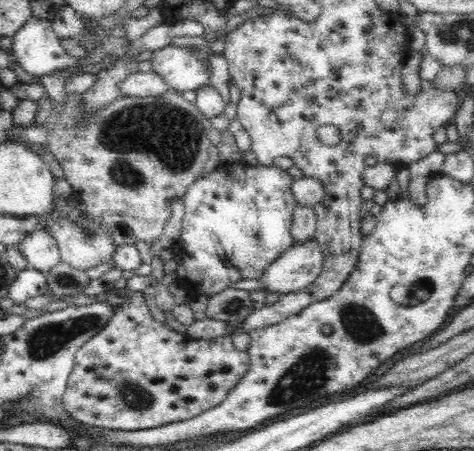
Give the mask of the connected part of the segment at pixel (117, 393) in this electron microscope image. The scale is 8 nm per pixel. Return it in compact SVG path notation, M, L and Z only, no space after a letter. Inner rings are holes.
M129 291L124 297L129 301L116 305L113 319L75 354L74 366L67 380L67 391L62 399L65 413L79 423L105 429L135 431L187 421L221 404L247 373L251 356L246 349L236 348L231 337L191 338L153 319L143 300L143 293Z

